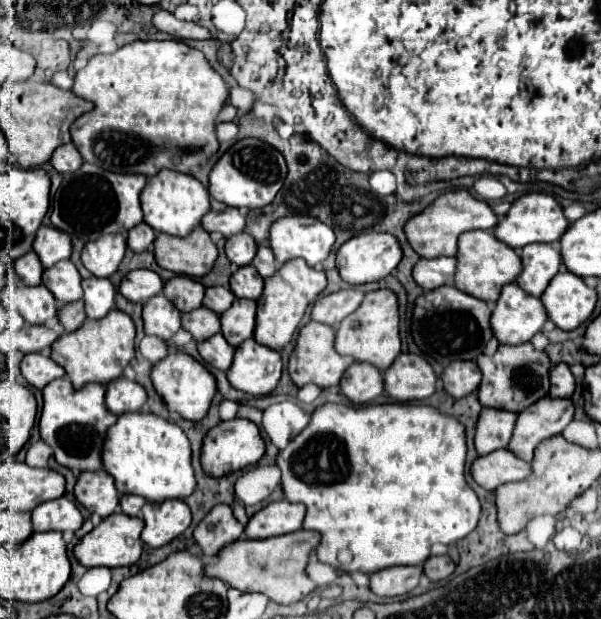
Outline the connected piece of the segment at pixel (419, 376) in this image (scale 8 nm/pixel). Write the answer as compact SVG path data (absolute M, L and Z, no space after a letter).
M401 353L385 375L385 391L397 401L413 401L425 399L435 391L435 373L431 365L411 353Z

